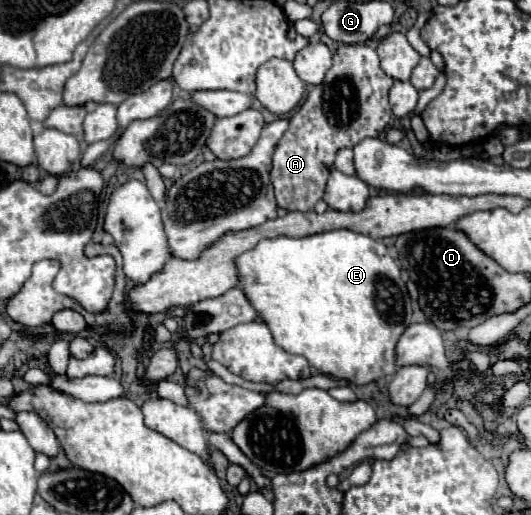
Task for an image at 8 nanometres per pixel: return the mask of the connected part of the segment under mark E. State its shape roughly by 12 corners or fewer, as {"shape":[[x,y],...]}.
{"shape":[[352,230],[260,240],[238,288],[354,384],[398,370],[396,260]]}

